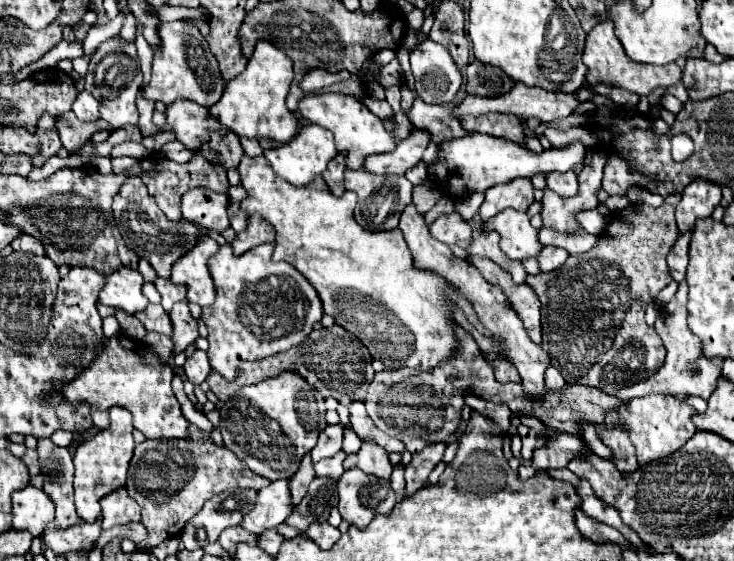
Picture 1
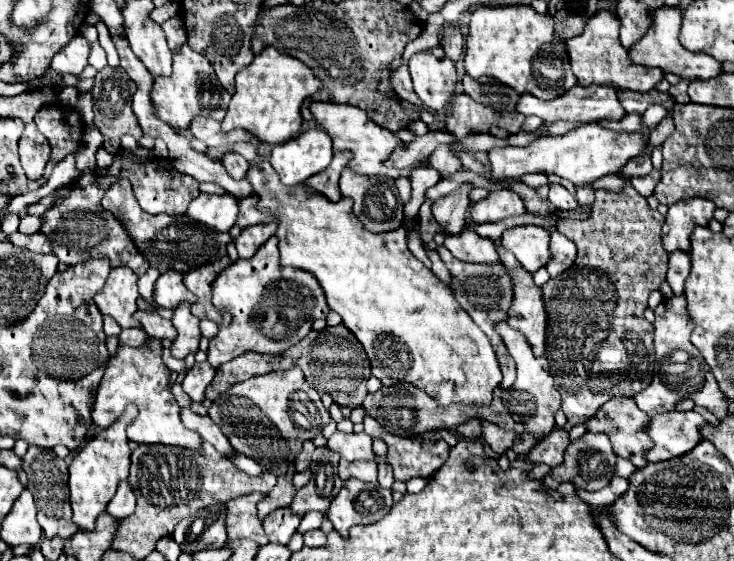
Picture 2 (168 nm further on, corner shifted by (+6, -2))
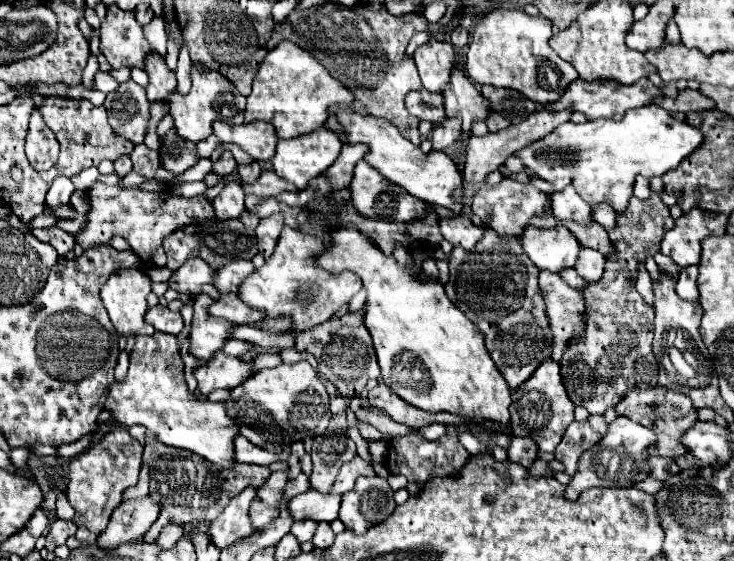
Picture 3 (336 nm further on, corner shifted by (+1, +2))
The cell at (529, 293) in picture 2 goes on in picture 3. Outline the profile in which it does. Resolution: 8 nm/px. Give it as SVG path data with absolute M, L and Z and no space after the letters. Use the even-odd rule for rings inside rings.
M541 272L539 286L547 304L551 330L555 334L553 360L559 362L565 350L585 332L585 298L581 290L571 288L559 274Z

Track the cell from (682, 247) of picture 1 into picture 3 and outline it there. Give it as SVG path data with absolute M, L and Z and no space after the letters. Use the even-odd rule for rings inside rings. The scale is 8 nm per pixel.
M689 266L681 270L679 280L677 280L677 294L687 300L687 302L697 302L699 300L699 290L697 290L697 266Z

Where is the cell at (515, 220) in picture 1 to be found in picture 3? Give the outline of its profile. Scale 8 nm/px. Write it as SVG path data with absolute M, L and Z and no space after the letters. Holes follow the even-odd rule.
M529 226L521 236L525 252L539 270L561 272L563 268L575 268L577 254L581 250L579 240L565 226L537 228Z

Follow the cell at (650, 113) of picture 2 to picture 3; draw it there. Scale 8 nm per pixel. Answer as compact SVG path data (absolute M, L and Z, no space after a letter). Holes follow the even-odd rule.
M657 104L641 106L635 110L627 110L623 120L589 120L585 124L575 124L575 122L565 122L559 128L555 128L551 134L547 134L541 142L533 142L533 146L527 146L517 154L525 168L529 168L533 174L537 174L541 180L547 180L551 184L557 184L557 192L561 192L567 184L573 184L577 194L585 198L591 206L595 204L609 204L615 214L623 214L631 196L633 196L633 184L637 176L653 178L653 176L663 176L669 170L675 170L681 160L685 160L689 154L693 154L703 142L703 134L689 126L687 122L677 122L669 112L665 112Z

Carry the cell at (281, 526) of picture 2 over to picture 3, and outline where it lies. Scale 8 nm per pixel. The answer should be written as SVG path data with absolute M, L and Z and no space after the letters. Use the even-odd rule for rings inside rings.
M315 490L303 492L289 502L289 510L299 520L315 520L315 522L333 522L337 520L337 512L341 506L341 496L337 494L321 494Z

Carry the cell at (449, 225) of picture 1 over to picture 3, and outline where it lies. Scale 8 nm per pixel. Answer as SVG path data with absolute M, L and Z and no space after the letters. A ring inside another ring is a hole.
M543 108L543 110L537 110L533 112L527 120L523 120L521 124L517 126L509 126L509 128L495 132L495 134L485 134L485 136L471 136L469 138L469 144L467 144L467 160L465 160L465 168L463 168L463 178L467 182L481 182L487 178L487 174L491 174L493 170L497 170L501 164L505 164L505 160L509 156L513 156L517 150L529 146L531 142L537 142L541 140L543 136L547 136L551 130L555 130L557 126L561 126L563 122L567 122L571 118L573 110L567 108L567 110L549 110L549 108Z

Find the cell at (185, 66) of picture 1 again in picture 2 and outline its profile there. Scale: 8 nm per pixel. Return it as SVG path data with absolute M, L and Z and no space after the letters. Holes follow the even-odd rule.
M182 44L178 48L178 52L172 52L172 66L174 66L174 70L170 76L154 78L154 86L150 92L154 114L160 120L172 122L174 126L178 126L182 130L188 128L188 122L196 114L208 114L210 118L216 118L216 120L224 118L228 102L230 102L230 94L218 82L208 58L194 52L188 44Z

